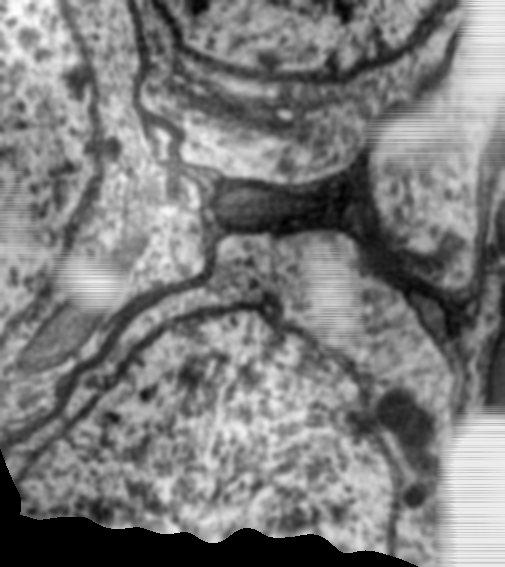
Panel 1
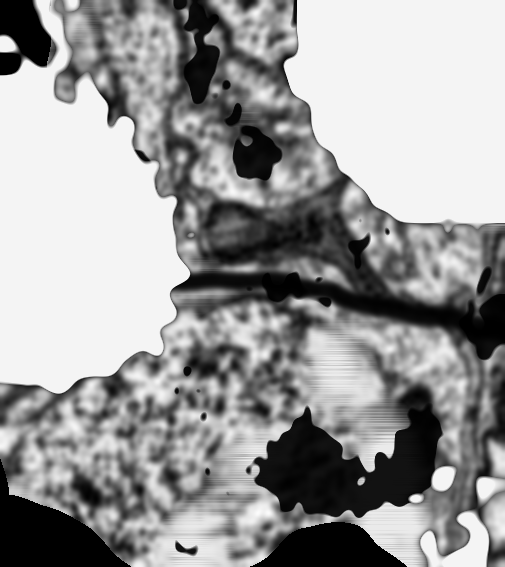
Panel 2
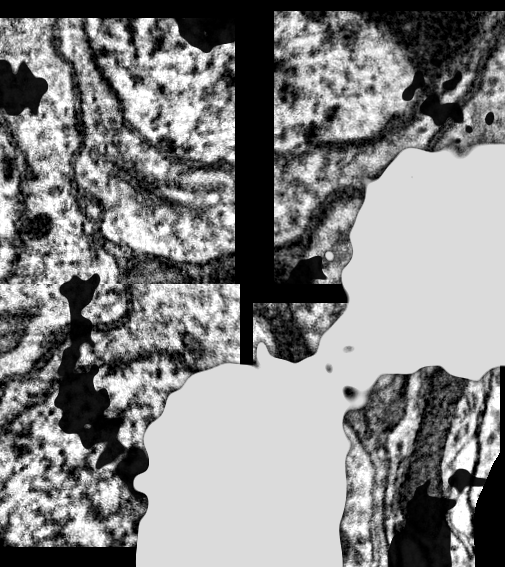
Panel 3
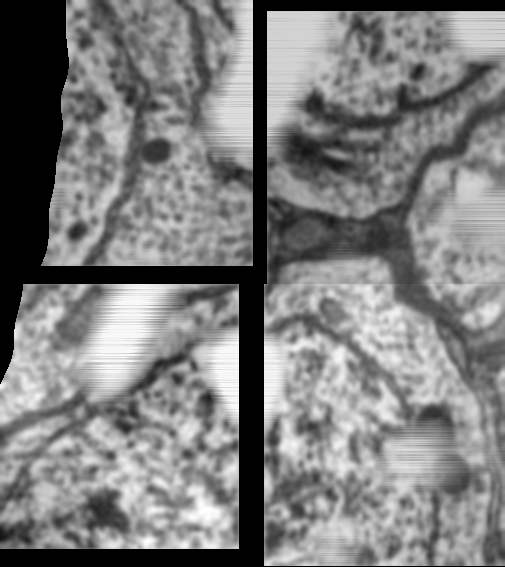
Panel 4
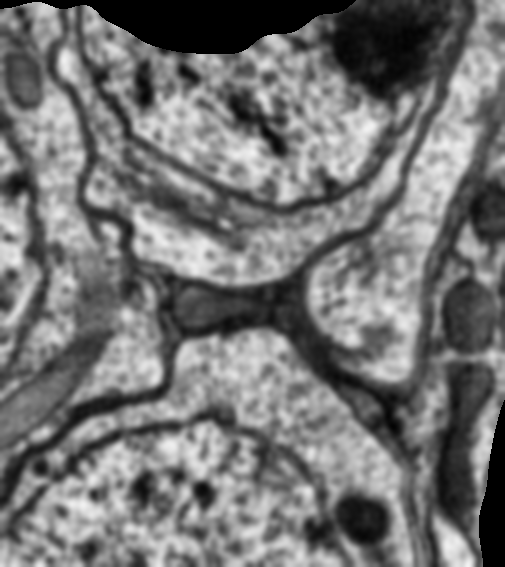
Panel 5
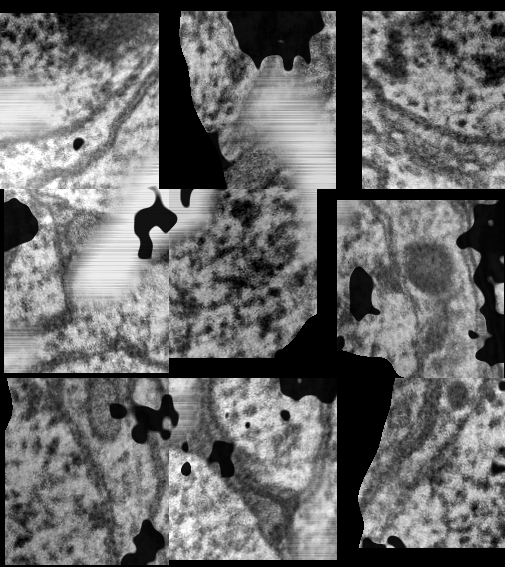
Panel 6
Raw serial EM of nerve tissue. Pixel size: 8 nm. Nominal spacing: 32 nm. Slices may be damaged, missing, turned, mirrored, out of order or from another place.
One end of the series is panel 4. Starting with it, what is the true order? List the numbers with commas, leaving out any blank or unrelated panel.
4, 3, 2, 1, 5, 6

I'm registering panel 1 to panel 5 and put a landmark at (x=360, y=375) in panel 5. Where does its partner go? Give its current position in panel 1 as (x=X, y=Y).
(x=430, y=281)

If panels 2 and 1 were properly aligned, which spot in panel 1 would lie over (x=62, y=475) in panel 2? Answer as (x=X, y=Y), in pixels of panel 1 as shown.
(x=67, y=499)

